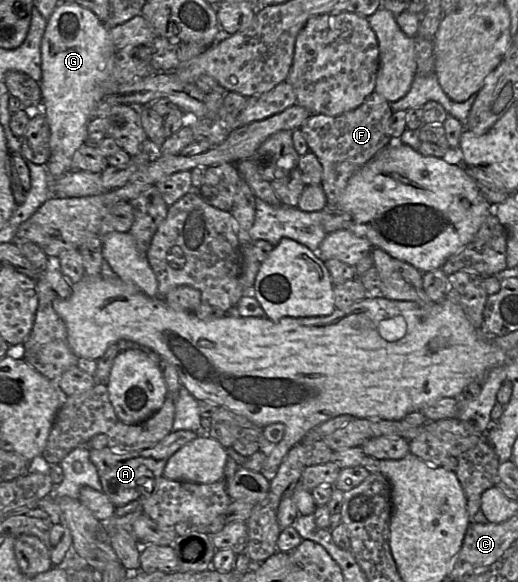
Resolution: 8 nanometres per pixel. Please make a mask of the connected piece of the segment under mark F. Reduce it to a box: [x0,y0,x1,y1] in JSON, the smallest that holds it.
[300,91,392,207]

